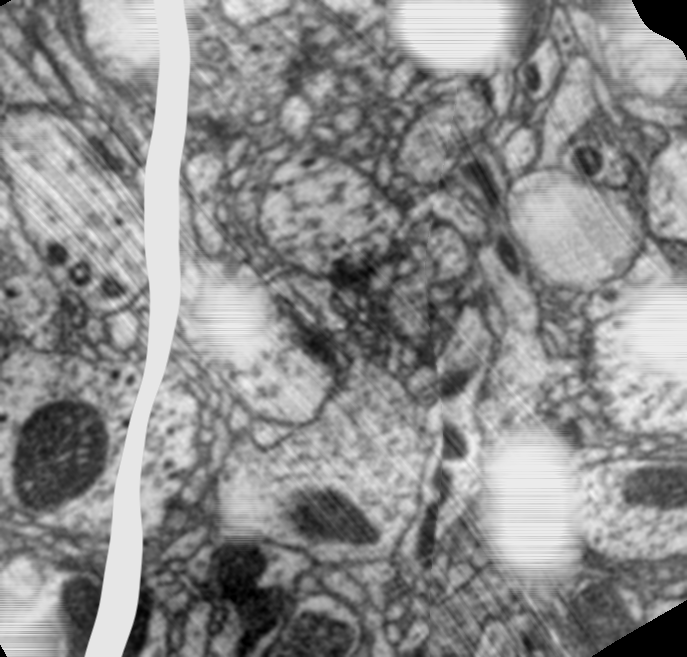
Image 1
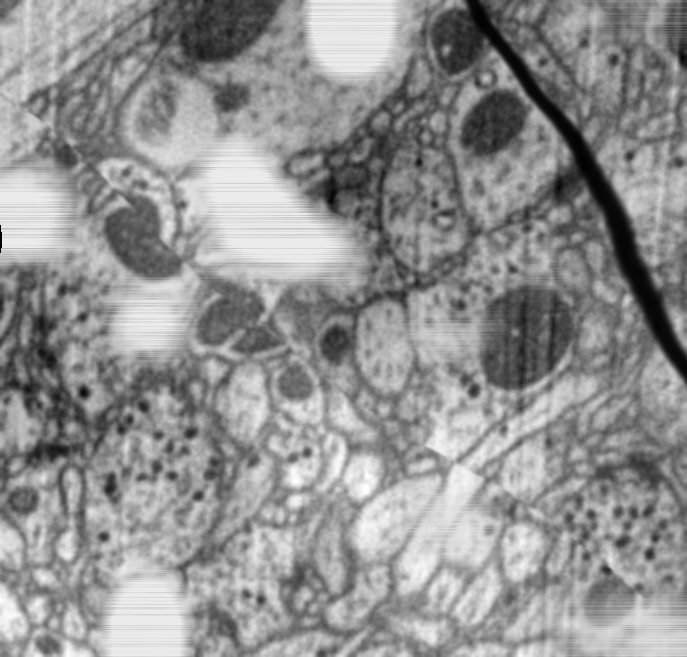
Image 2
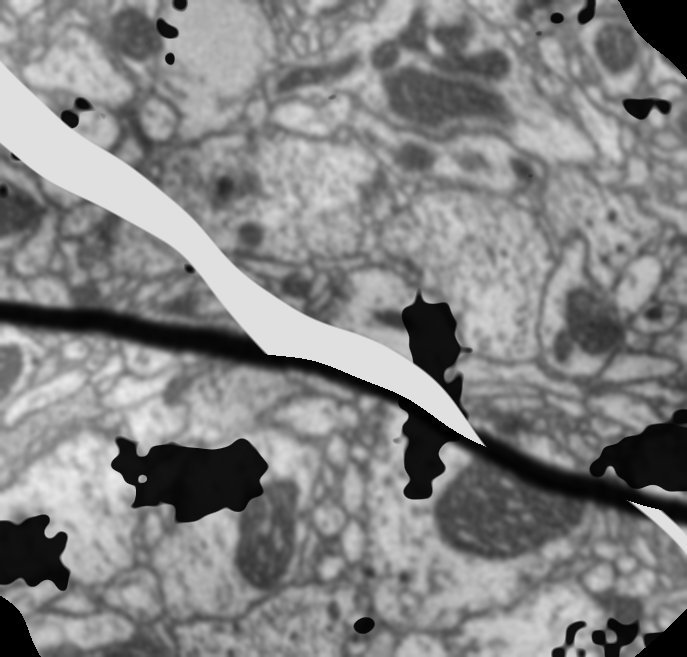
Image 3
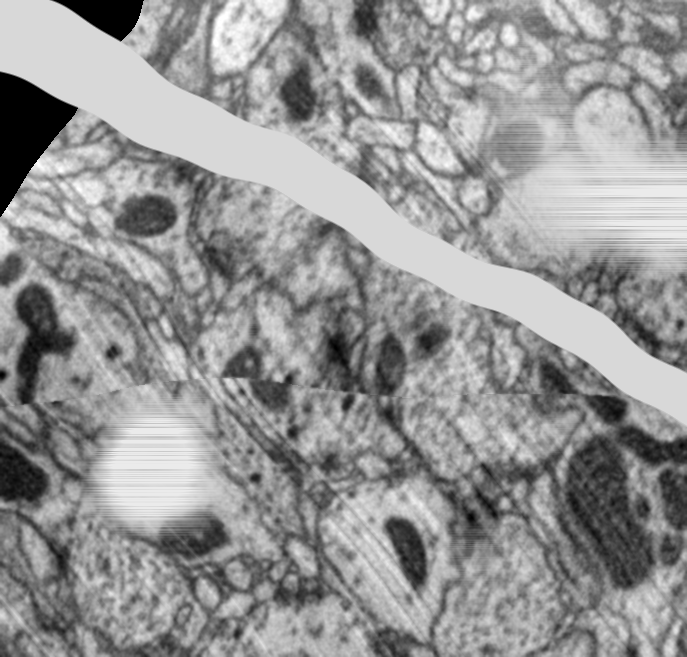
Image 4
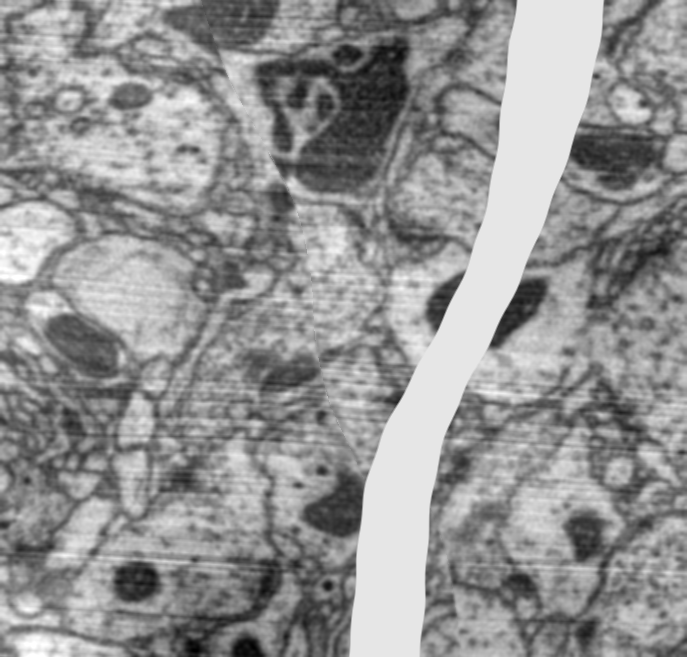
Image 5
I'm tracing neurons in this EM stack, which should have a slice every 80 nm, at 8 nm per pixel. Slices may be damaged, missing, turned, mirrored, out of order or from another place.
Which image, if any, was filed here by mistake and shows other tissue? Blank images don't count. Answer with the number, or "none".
2

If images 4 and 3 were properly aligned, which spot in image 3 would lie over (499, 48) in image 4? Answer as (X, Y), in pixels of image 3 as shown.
(39, 5)

